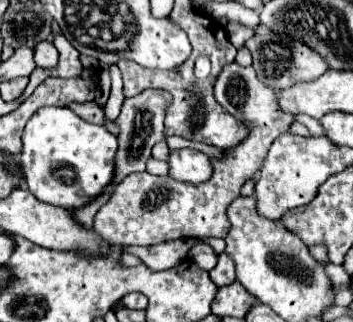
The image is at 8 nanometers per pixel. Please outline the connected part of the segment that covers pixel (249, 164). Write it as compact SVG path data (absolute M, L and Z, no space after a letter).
M229 64L221 70L215 82L217 102L241 122L247 122L251 134L239 146L225 150L221 158L211 158L213 174L207 182L191 186L189 182L179 182L171 176L153 176L149 172L127 176L113 192L111 200L95 216L93 230L103 236L105 242L127 246L155 246L177 238L225 238L229 232L229 220L225 210L231 200L241 194L245 180L253 178L267 156L269 146L277 136L289 130L293 122L291 114L283 114L277 108L275 92L257 80L253 68L243 68L239 64Z

